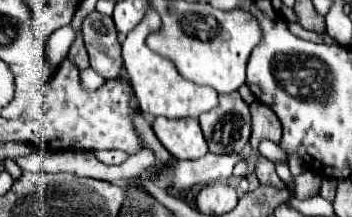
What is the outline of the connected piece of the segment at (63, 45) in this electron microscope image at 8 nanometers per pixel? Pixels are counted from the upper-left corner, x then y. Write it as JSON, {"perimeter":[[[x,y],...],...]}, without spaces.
{"perimeter":[[[64,26],[64,28],[56,30],[48,38],[48,44],[46,44],[46,60],[48,60],[48,64],[52,68],[56,68],[56,64],[66,58],[72,40],[74,40],[74,30],[70,26]]]}

